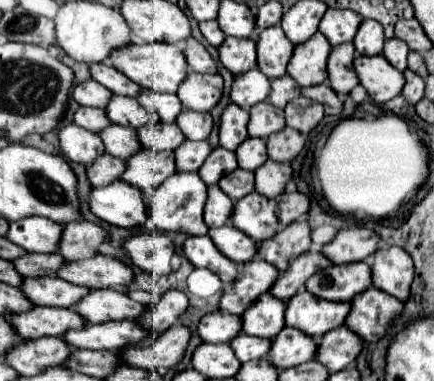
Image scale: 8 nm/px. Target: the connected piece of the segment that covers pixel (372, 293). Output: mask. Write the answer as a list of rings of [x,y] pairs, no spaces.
[[[367,288],[351,300],[351,312],[345,318],[345,326],[361,340],[377,342],[401,308],[403,302],[393,296],[377,288]]]

